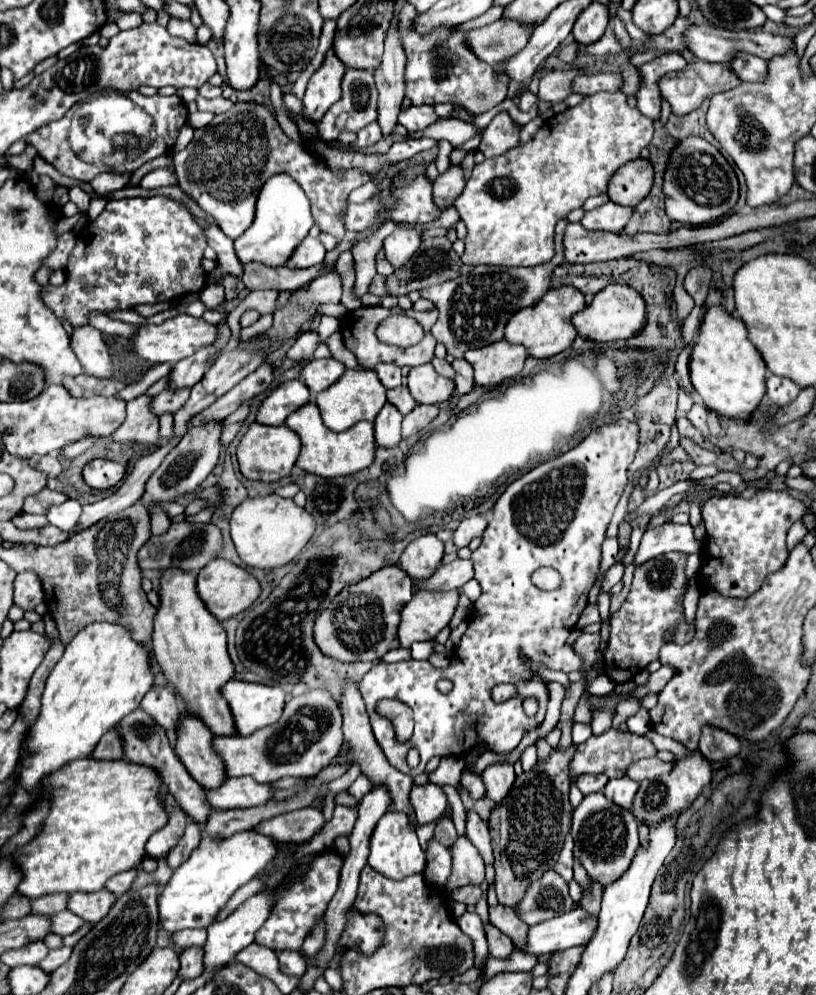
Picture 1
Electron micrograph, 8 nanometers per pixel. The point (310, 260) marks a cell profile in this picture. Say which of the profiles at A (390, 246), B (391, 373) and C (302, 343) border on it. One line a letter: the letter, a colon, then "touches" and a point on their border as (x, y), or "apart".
A: apart
B: apart
C: apart

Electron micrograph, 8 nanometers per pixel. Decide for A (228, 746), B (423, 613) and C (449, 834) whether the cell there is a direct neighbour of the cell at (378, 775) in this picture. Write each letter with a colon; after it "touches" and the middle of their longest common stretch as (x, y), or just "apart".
A: touches (342, 722)
B: apart
C: apart

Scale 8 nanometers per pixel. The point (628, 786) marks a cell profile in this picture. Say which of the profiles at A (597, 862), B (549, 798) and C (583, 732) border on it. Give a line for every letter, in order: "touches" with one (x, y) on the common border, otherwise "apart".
A: touches (615, 802)
B: apart
C: apart

